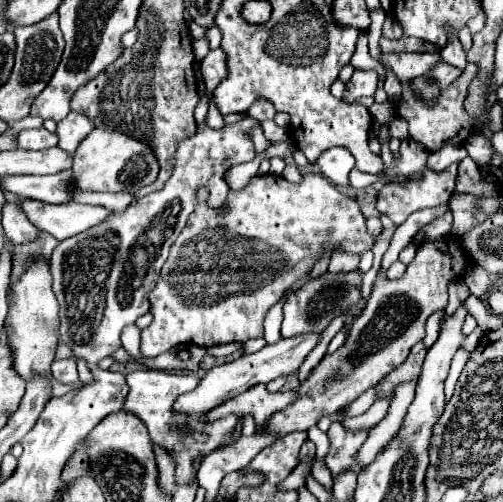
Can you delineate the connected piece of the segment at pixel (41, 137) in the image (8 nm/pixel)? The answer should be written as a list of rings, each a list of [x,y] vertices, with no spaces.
[[[45,127],[21,131],[21,133],[17,135],[19,147],[21,147],[21,149],[33,149],[33,151],[57,147],[57,141],[59,141],[57,135],[55,135],[55,133],[49,133]]]

